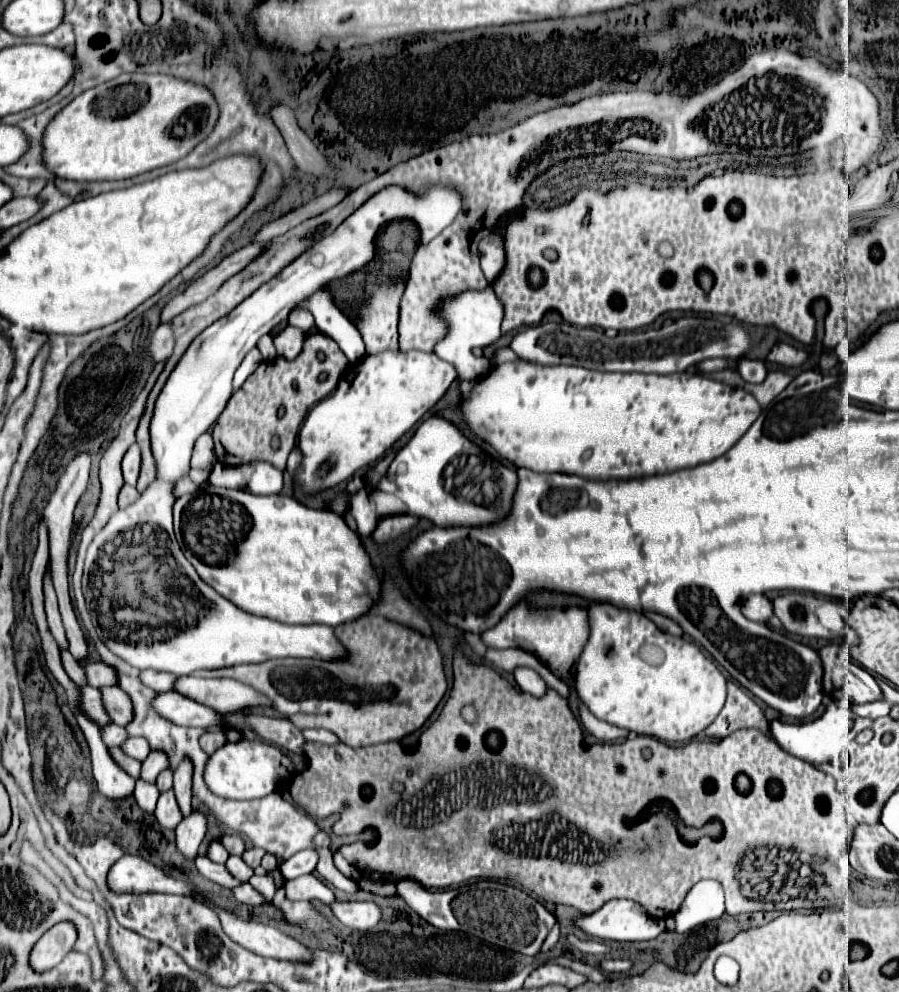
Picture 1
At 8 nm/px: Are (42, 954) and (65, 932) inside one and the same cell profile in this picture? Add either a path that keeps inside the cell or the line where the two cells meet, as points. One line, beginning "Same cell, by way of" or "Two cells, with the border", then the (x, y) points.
Same cell, by way of (48, 938)

